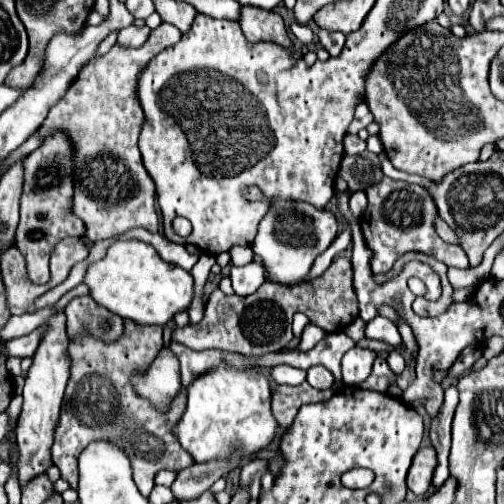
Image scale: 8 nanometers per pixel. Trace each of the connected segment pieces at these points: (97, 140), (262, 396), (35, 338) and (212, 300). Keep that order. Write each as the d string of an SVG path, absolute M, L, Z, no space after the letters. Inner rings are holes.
M161 23L157 29L151 31L149 39L137 47L137 49L123 49L119 45L113 45L113 49L87 63L77 79L69 85L65 95L57 101L57 105L51 107L47 119L39 127L39 137L45 141L53 133L63 133L67 141L71 141L73 147L73 205L71 211L83 219L85 223L85 237L93 243L111 239L115 235L121 235L129 229L143 227L151 233L157 233L159 229L159 217L155 211L155 185L149 173L145 171L145 165L141 161L141 153L137 147L137 137L143 125L143 111L141 105L135 97L135 87L137 87L137 75L139 71L161 51L165 51L169 45L175 45L181 39L181 31L169 23Z
M219 365L201 373L187 385L187 407L183 417L175 423L173 435L181 447L191 453L197 463L223 459L233 447L241 447L245 455L267 447L277 431L277 421L271 413L271 385L269 377L259 367L237 371L231 365Z
M35 329L29 335L23 335L19 339L11 339L1 349L1 355L5 359L9 359L9 357L31 357L35 353L37 345L39 345L39 339L41 339L41 331L39 329Z
M335 257L331 267L327 267L327 271L313 279L313 281L305 281L301 285L293 285L293 287L285 287L273 281L265 281L255 293L247 295L247 297L239 297L239 295L225 295L221 289L215 289L209 299L207 299L207 307L205 307L205 317L201 323L197 325L187 325L187 327L175 327L173 331L173 341L181 341L183 345L191 347L191 349L221 349L221 351L233 351L233 353L241 353L241 355L265 355L265 353L277 353L283 351L291 339L291 321L293 315L301 311L305 313L313 325L321 327L325 333L335 333L335 331L345 331L359 315L357 309L357 295L353 289L353 265L347 257Z

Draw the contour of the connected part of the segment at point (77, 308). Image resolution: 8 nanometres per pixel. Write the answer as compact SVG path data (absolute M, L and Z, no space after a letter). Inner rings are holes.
M89 295L79 296L71 300L65 308L65 314L67 333L71 339L75 335L79 335L79 331L85 327L89 327L93 331L93 335L103 339L103 341L113 341L123 331L121 317L115 317L111 311L103 309L101 305L95 305L95 301ZM99 323L105 323L109 327L99 329Z

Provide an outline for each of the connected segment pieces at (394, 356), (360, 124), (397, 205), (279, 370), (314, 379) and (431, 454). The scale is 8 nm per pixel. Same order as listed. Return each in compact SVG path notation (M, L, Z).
M393 349L393 351L389 353L389 357L387 357L387 363L389 363L389 367L391 367L391 371L393 371L395 375L401 375L401 371L405 369L403 355L401 355L397 349Z
M365 103L357 105L357 109L355 109L355 119L353 119L351 125L349 125L349 133L357 133L359 129L365 129L371 121L373 121L373 117L371 117L369 107L367 107Z
M383 177L379 183L365 189L369 205L365 213L361 215L361 231L365 237L367 247L371 249L371 271L385 273L393 267L395 259L407 251L423 251L435 255L439 261L443 261L447 267L469 267L467 255L459 245L445 243L433 227L433 221L437 217L437 209L429 193L419 185L409 185L405 181L393 181L389 177Z
M275 365L271 369L271 379L279 385L299 385L303 381L303 371L289 365Z
M311 367L311 369L307 369L307 381L313 387L327 389L327 387L333 385L333 375L325 367Z
M423 447L417 451L417 455L413 457L413 465L407 473L407 487L415 493L415 495L427 495L431 491L431 477L435 473L435 465L437 465L437 453L433 447Z

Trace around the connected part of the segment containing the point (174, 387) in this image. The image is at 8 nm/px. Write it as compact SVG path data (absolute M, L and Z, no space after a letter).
M163 349L149 365L147 373L143 377L135 377L133 381L139 395L147 397L157 409L167 409L169 401L181 389L179 361L173 357L171 351Z

